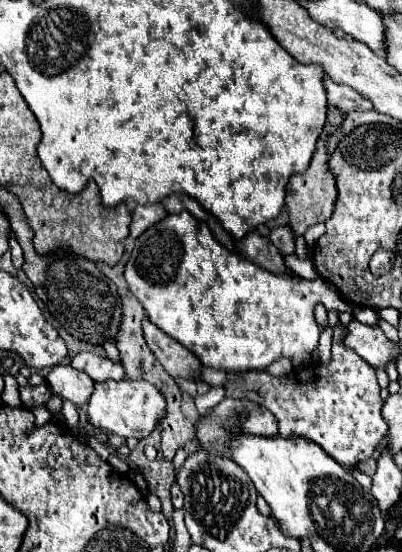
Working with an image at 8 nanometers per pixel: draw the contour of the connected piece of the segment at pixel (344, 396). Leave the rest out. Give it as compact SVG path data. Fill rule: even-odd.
M336 324L332 330L332 360L328 364L310 362L310 366L292 370L286 376L272 376L266 370L242 374L226 372L224 390L230 398L260 402L276 416L282 436L304 436L314 440L338 464L350 468L368 460L386 434L386 420L382 418L384 400L380 398L376 370L354 350L344 346L346 326Z

